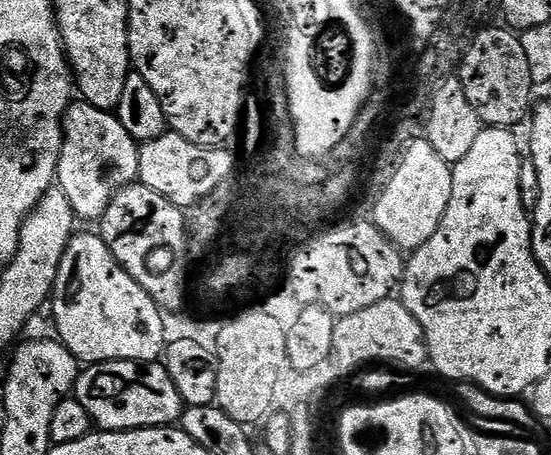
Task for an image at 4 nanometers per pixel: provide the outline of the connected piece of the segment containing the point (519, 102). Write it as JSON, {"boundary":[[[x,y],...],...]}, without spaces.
{"boundary":[[[507,26],[481,27],[470,49],[460,63],[458,78],[466,93],[466,101],[474,105],[484,127],[516,129],[529,118],[534,103],[534,84],[530,77],[530,64],[522,47],[521,36]]]}

